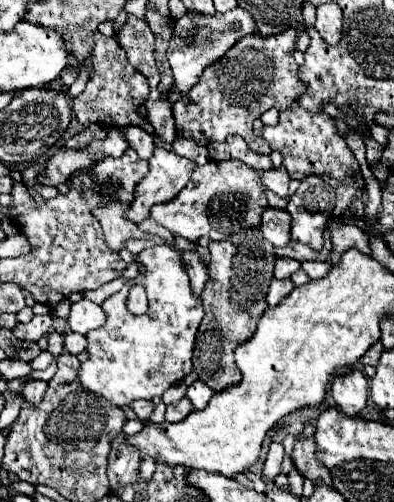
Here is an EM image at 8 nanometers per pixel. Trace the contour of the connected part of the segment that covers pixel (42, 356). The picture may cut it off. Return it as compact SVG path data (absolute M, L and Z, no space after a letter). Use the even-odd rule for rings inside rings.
M42 351L31 361L30 365L33 370L44 370L51 364L53 359L53 356L48 351Z

